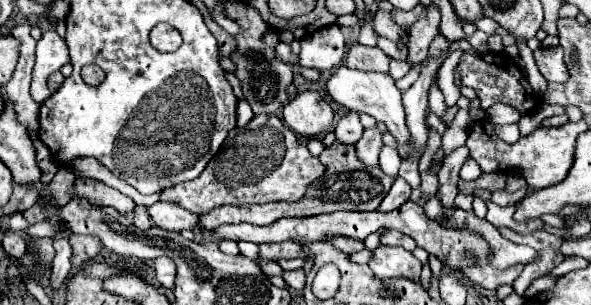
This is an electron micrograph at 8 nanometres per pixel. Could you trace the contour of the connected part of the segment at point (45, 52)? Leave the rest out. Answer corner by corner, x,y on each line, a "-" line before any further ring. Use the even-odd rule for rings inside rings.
55,28
45,30
43,38
37,42
33,82
31,82
31,98
37,104
43,104
51,96
51,90
47,86
47,78
67,62
69,62
69,52
67,52
65,40
59,38

